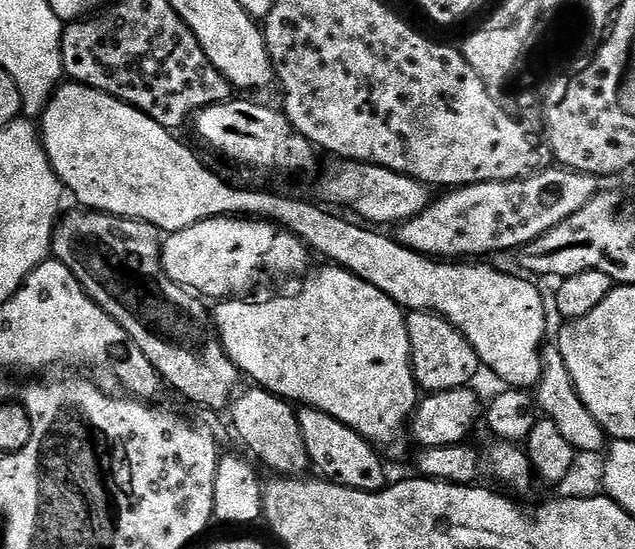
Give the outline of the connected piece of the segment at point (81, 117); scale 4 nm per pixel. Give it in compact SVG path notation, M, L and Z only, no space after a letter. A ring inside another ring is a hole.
M66 82L55 91L54 95L50 97L50 101L40 113L40 135L42 137L42 145L48 154L48 162L52 166L52 170L60 178L63 189L67 193L70 192L79 200L83 209L92 212L106 212L110 216L123 216L124 218L132 218L133 220L143 220L157 228L159 233L169 234L172 232L179 232L180 230L188 230L188 226L196 226L196 222L202 220L210 220L212 217L218 216L237 216L239 218L253 218L264 219L268 222L275 223L282 227L285 231L293 233L302 243L311 250L316 250L324 257L330 259L337 267L345 268L347 272L353 273L354 276L360 277L362 281L367 281L370 285L376 286L384 294L388 294L398 305L407 311L430 311L437 312L438 315L445 317L447 321L458 332L464 334L466 340L476 350L479 363L486 367L488 366L494 375L502 380L502 384L511 388L525 388L527 390L537 387L538 380L542 376L542 356L541 348L547 339L546 324L548 318L546 316L546 306L542 298L541 292L537 286L532 284L527 277L518 275L512 276L506 272L502 272L492 266L486 265L486 262L449 262L446 260L425 256L421 252L412 251L408 247L404 247L401 243L393 237L388 238L384 234L380 234L378 230L360 225L355 221L348 221L340 218L330 212L321 210L320 207L306 202L300 198L292 198L290 196L282 196L276 192L268 192L266 190L258 190L256 188L242 188L234 186L226 182L222 177L212 172L207 166L198 158L197 154L193 152L186 144L181 144L177 140L175 133L169 128L160 126L160 122L156 122L152 118L148 118L148 114L144 114L140 110L136 110L132 106L128 106L124 102L120 102L115 96L110 96L106 92L101 92L95 88L88 87L87 84L79 84L77 82Z

